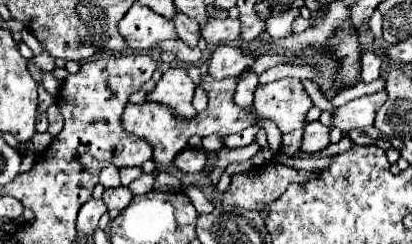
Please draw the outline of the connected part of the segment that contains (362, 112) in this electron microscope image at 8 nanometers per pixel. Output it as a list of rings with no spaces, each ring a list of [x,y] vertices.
[[[379,91],[379,93],[373,93],[373,95],[363,95],[359,99],[353,99],[347,105],[335,109],[331,127],[337,127],[341,131],[369,127],[375,121],[377,109],[385,101],[387,101],[387,93],[385,91]]]

